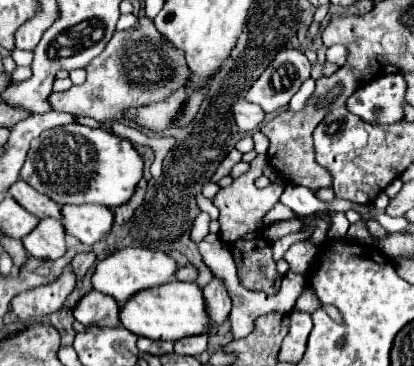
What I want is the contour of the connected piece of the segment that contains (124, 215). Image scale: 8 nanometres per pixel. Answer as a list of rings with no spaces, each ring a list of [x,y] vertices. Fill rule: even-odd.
[[[137,187],[135,195],[133,195],[133,199],[131,199],[129,203],[125,203],[125,205],[121,205],[121,207],[113,209],[113,213],[115,213],[115,223],[117,223],[117,225],[123,225],[125,221],[129,221],[129,219],[133,217],[135,209],[143,203],[143,197],[145,197],[145,191]]]

